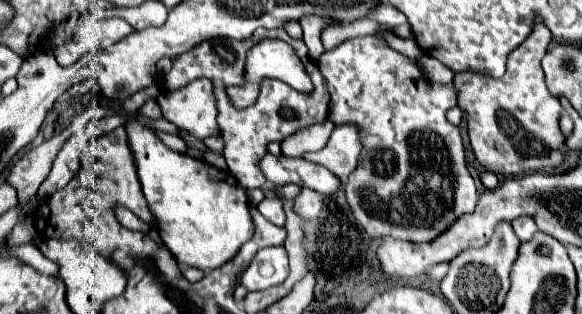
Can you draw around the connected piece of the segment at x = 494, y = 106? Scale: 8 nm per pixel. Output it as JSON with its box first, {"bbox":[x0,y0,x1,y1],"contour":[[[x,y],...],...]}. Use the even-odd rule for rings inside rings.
{"bbox":[455,17,565,173],"contour":[[[541,17],[535,19],[533,33],[509,55],[507,71],[503,77],[489,81],[489,77],[479,77],[473,73],[459,73],[455,75],[455,89],[457,89],[457,105],[467,113],[469,123],[469,139],[473,153],[477,161],[493,173],[529,173],[543,169],[547,165],[559,167],[563,163],[563,147],[565,137],[559,131],[559,117],[563,115],[563,109],[559,105],[559,99],[553,97],[545,85],[545,77],[541,71],[541,59],[547,51],[547,45],[551,43],[551,33],[547,25],[541,21]]]}

